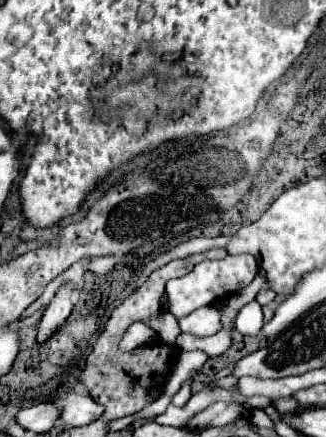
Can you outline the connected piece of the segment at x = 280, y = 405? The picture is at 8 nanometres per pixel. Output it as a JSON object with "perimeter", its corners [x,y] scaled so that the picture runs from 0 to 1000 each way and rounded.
{"perimeter":[[[847,913],[840,927],[847,927],[847,936],[853,936],[865,950],[890,950],[890,945],[920,941],[920,931],[902,922],[902,913]]]}

